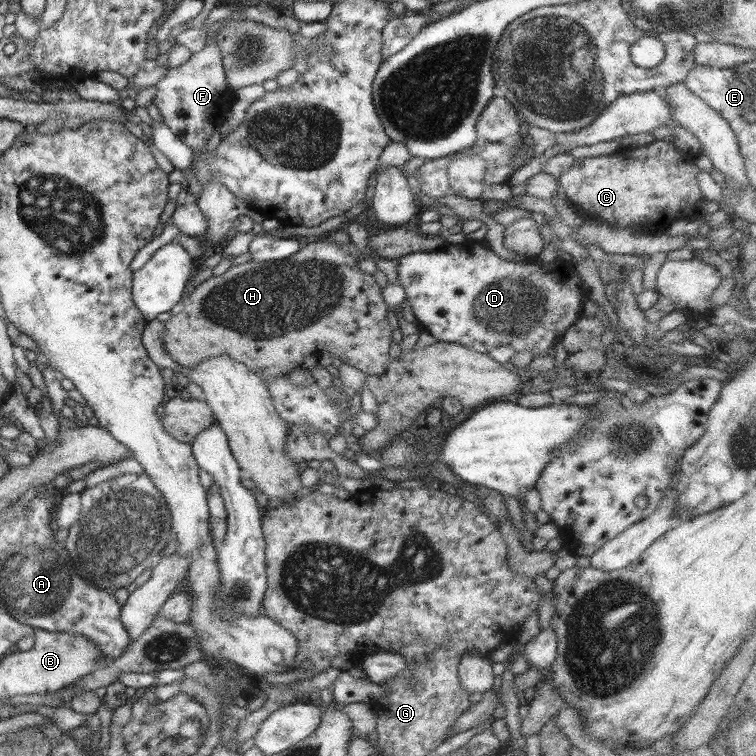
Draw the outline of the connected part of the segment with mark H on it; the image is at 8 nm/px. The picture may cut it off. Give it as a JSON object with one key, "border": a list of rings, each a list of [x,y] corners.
{"border":[[[324,239],[319,242],[311,242],[301,245],[301,249],[297,253],[276,261],[253,262],[246,261],[238,266],[230,266],[228,270],[221,276],[212,276],[208,280],[201,282],[196,286],[188,296],[189,303],[183,306],[183,309],[176,315],[171,315],[167,321],[163,323],[165,331],[161,338],[163,349],[167,355],[174,360],[178,366],[187,369],[195,367],[197,363],[205,361],[207,357],[215,355],[227,355],[237,362],[241,362],[247,369],[255,373],[261,380],[273,377],[273,375],[287,375],[295,367],[302,366],[305,356],[317,358],[321,351],[327,351],[331,358],[337,357],[341,363],[348,364],[361,370],[370,378],[373,375],[383,374],[390,357],[388,354],[389,345],[391,344],[392,328],[387,322],[387,304],[381,298],[381,290],[375,284],[374,278],[369,274],[364,274],[359,270],[357,259],[349,253],[347,247],[341,247],[335,243],[326,242]]]}

